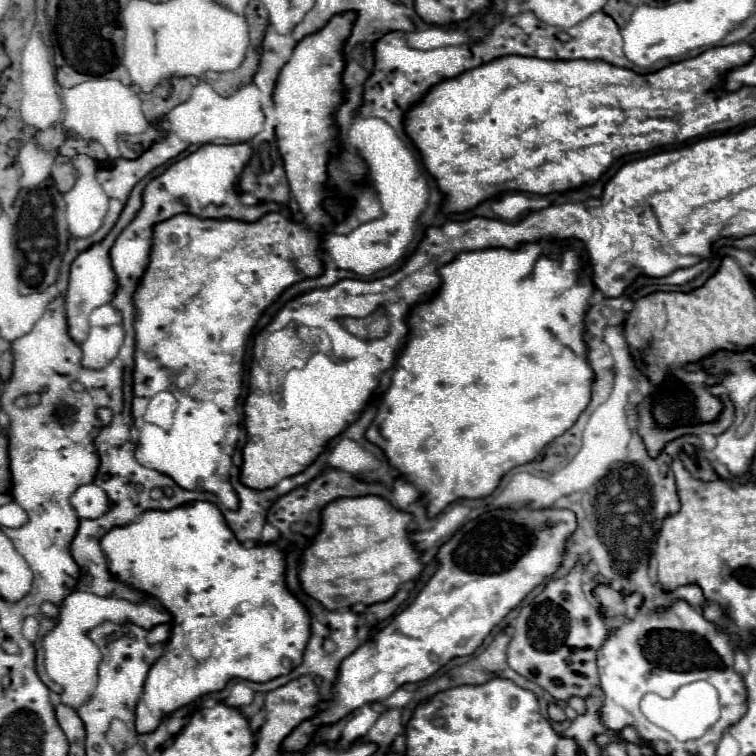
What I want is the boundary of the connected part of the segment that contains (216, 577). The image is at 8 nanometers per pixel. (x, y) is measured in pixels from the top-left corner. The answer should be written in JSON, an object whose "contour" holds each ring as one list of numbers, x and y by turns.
{"contour":[[190,502,168,512,148,510,138,522,110,530,102,538,102,548,114,578,156,596,174,618,164,656,160,656,150,668,144,694,136,706,136,730,140,734,156,730,164,716,192,700,224,690,232,678,268,682,300,666,304,644,310,636,310,620,304,604,288,592,284,552,278,550,276,544,244,548,234,538,216,504]]}

